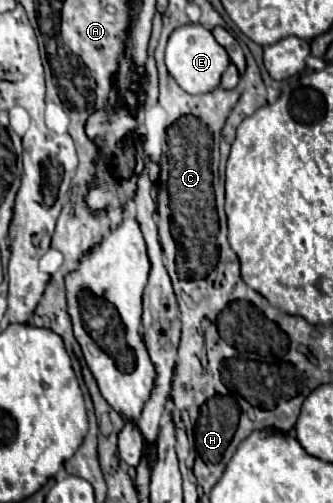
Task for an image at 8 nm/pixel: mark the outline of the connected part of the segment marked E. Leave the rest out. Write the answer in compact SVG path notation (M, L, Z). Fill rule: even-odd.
M202 24L180 26L168 38L168 46L166 46L168 72L178 82L178 86L182 90L186 90L188 94L206 94L206 92L218 88L220 78L228 64L230 64L230 58L228 58L226 50L214 40L212 32L208 28L204 28Z

